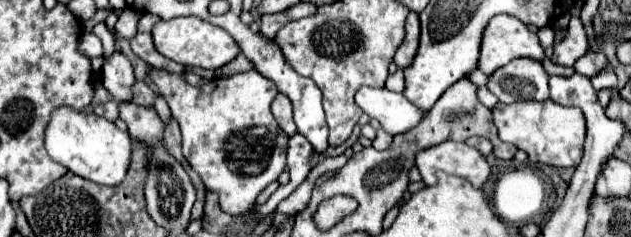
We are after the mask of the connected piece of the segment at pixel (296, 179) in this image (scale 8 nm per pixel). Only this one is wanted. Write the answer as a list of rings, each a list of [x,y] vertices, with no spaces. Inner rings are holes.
[[[293,135],[289,139],[289,151],[287,151],[287,165],[291,167],[291,181],[283,187],[279,187],[267,203],[259,205],[257,207],[257,213],[261,215],[267,215],[267,213],[273,213],[277,209],[277,205],[289,197],[303,181],[305,177],[309,175],[311,171],[311,155],[313,155],[313,145],[309,145],[309,141],[303,137],[303,135]]]

